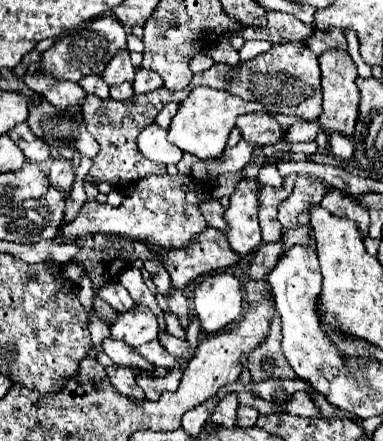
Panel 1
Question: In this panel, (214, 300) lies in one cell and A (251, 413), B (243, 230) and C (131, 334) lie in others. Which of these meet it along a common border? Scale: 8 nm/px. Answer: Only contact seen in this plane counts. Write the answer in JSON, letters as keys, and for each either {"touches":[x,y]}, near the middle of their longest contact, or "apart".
{"A":"apart","B":"apart","C":"apart"}

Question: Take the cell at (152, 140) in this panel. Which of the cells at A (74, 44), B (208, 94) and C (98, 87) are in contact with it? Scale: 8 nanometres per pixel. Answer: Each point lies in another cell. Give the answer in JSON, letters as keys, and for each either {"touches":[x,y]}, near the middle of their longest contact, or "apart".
{"A":"apart","B":{"touches":[173,143]},"C":"apart"}

